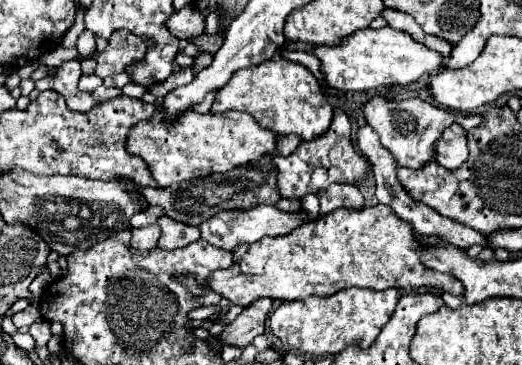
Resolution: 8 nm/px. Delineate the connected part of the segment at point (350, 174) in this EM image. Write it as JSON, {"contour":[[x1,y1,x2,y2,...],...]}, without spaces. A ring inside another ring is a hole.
{"contour":[[335,108,331,128,327,128,323,136,301,142,289,156,273,156,273,162,275,166,279,166,277,186,281,196,285,198,303,198,307,194,319,194,331,184,357,184,365,176,369,176,369,162,355,152,351,142,351,122,347,114,339,108]]}

